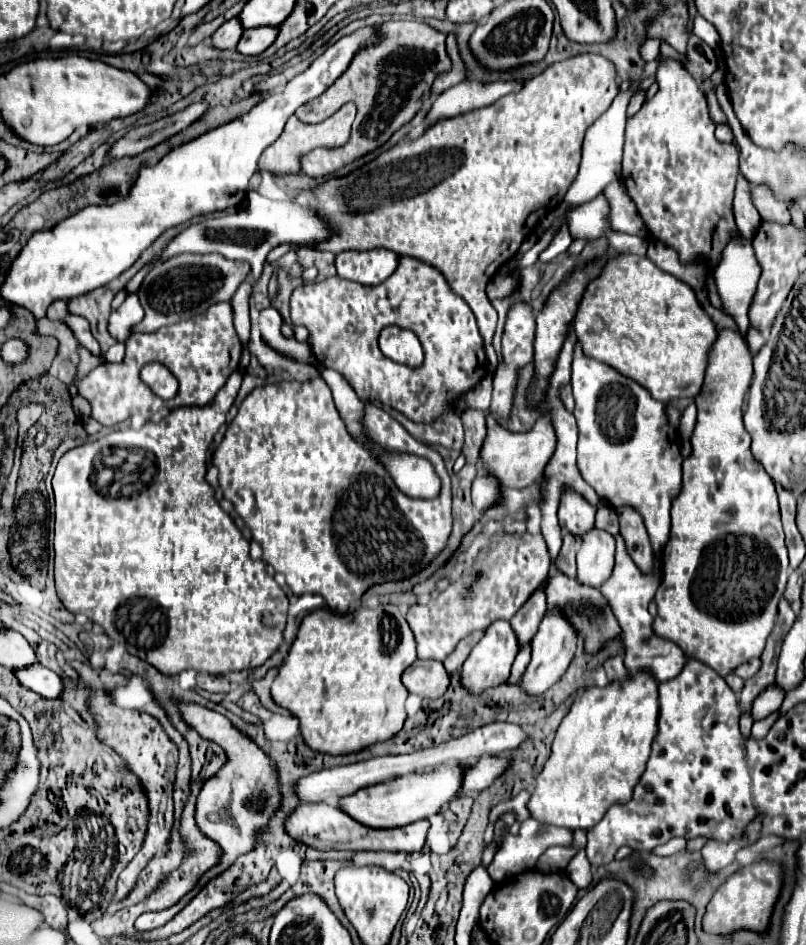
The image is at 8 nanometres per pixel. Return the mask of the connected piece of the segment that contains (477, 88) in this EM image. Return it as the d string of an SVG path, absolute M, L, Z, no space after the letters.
M463 80L463 82L459 82L451 88L447 88L443 94L439 94L431 102L423 126L427 128L441 118L451 118L451 116L471 112L471 110L481 108L481 106L493 104L495 100L513 92L517 86L519 86L517 82L481 84L481 82L475 82L475 80Z

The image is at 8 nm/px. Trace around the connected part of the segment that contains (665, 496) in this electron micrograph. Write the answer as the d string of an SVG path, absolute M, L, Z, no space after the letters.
M579 344L573 358L573 396L579 426L577 466L581 476L611 506L629 504L645 520L653 552L659 556L669 540L671 500L681 488L679 432L667 424L665 404L657 402L629 378L615 374L601 362L583 358Z

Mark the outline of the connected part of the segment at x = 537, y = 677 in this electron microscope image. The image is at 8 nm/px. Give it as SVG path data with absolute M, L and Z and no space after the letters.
M555 608L547 610L539 624L539 632L531 640L531 646L533 646L533 656L521 678L521 686L527 694L541 694L541 692L549 690L561 678L561 674L567 670L569 662L573 660L575 646L577 646L577 630L567 620L563 610L555 610Z

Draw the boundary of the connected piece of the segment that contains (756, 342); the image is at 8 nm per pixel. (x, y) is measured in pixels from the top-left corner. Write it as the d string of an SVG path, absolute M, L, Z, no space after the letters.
M749 328L749 332L747 332L747 344L749 344L751 354L757 354L757 352L759 352L759 348L765 344L765 338L763 338L757 330Z

